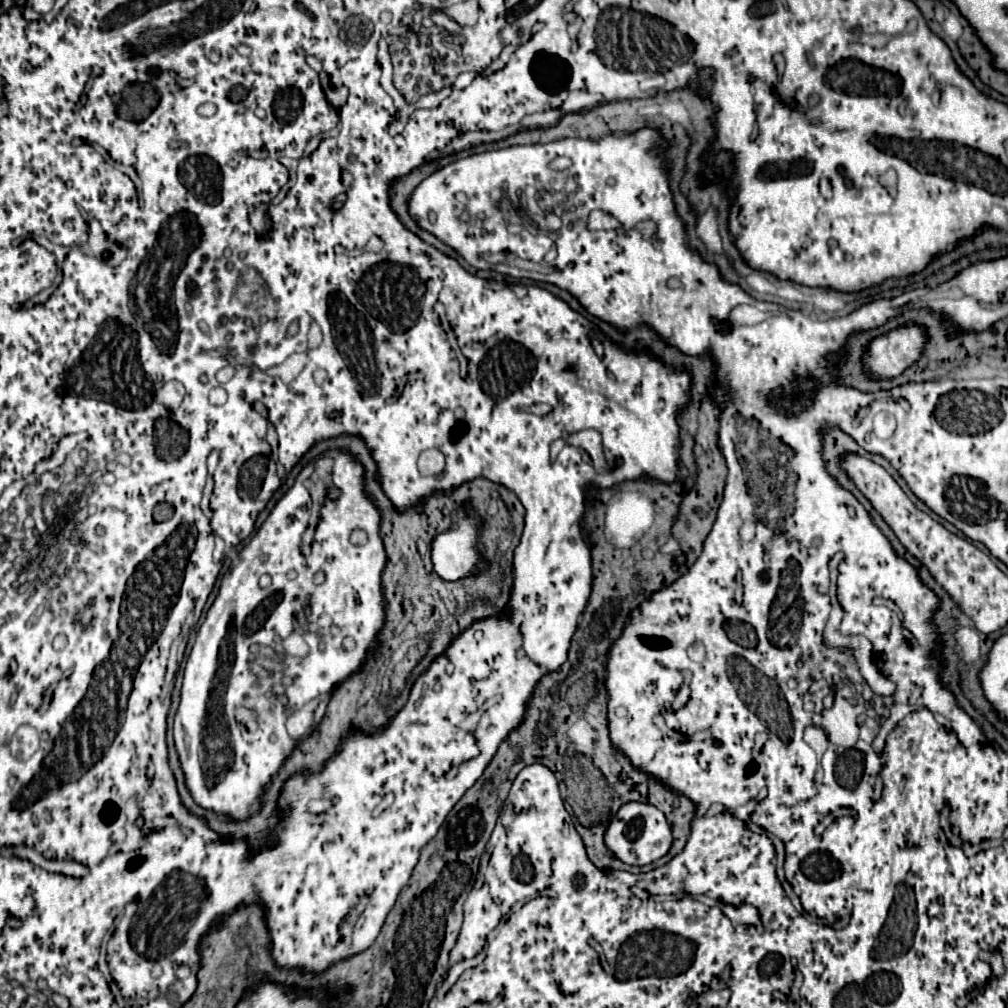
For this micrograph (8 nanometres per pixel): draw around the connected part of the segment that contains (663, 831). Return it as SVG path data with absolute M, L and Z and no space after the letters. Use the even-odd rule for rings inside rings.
M629 802L621 806L615 818L609 822L609 828L605 832L605 844L621 862L631 866L645 866L663 858L669 852L673 836L671 836L671 826L667 824L661 810L657 810L651 804Z

